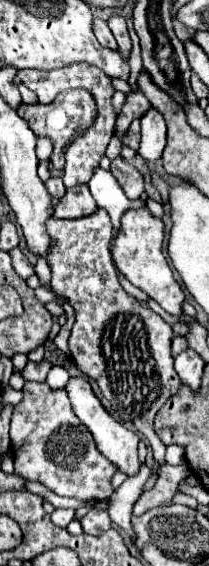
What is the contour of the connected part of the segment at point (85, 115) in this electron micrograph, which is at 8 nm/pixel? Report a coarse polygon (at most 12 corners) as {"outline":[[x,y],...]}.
{"outline":[[88,90],[62,92],[48,106],[20,104],[36,136],[54,140],[52,164],[96,120]]}

